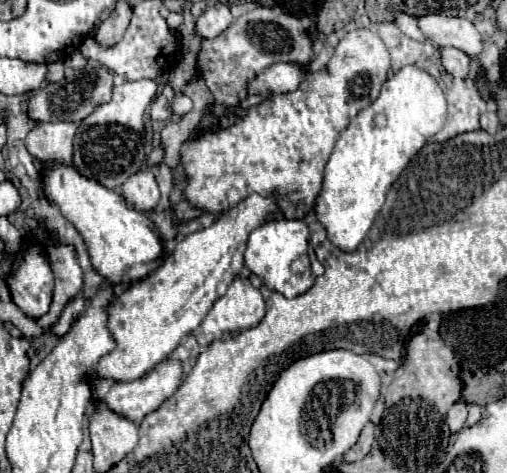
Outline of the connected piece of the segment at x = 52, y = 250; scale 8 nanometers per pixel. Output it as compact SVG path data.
M51 245L45 249L45 253L55 275L55 289L53 289L53 301L49 311L35 321L39 327L47 331L59 321L63 307L83 291L83 269L77 261L77 253L73 245Z

